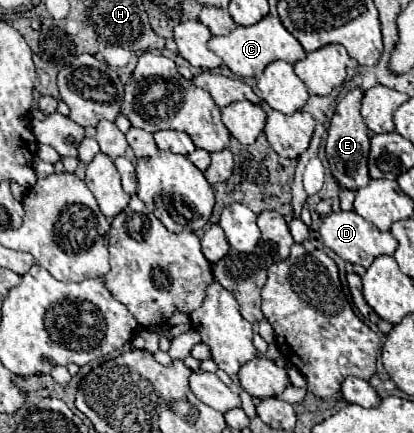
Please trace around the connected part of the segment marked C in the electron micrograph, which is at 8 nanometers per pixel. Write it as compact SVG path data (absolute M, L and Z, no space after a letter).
M265 16L263 20L259 20L253 26L237 26L235 30L231 30L227 36L211 36L211 40L207 42L207 46L223 60L223 64L241 78L255 78L263 72L263 68L267 64L271 64L273 60L285 60L289 64L295 64L297 60L305 58L305 50L303 46L283 28L281 20L277 16Z

